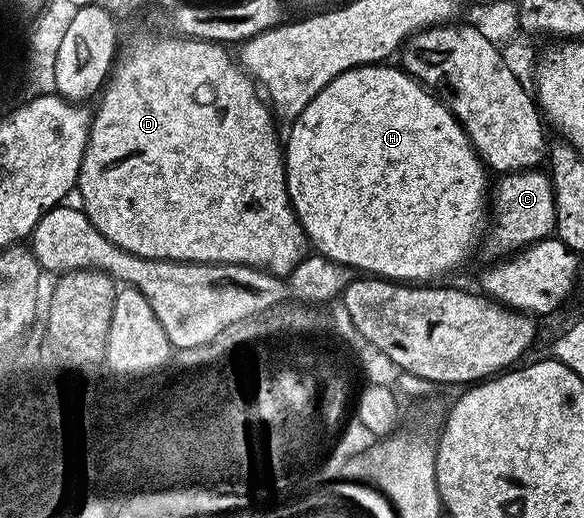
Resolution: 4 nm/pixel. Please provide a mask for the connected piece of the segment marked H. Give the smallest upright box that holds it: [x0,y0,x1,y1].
[284,64,490,284]

